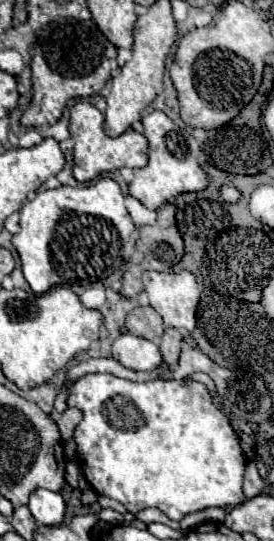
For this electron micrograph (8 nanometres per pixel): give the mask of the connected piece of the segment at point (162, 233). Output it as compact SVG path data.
M163 205L159 211L157 211L157 221L155 225L147 225L147 227L139 227L139 239L137 239L137 251L135 255L131 257L131 261L127 263L127 271L123 275L123 289L121 293L125 297L135 297L143 291L143 283L141 283L141 275L149 269L153 271L169 271L175 263L181 261L185 253L185 247L183 247L183 239L181 239L181 233L175 225L175 205Z

